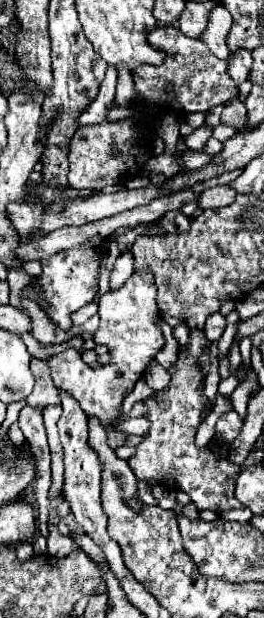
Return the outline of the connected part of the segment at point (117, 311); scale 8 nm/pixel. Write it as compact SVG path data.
M134 271L128 281L114 291L100 295L100 327L94 333L94 341L98 345L108 345L112 361L104 367L92 368L87 365L81 355L74 349L67 349L48 360L51 376L56 387L70 391L70 395L80 403L88 417L98 417L100 423L108 431L110 447L116 449L124 445L122 433L116 433L110 425L120 419L122 399L132 391L134 383L144 375L148 361L156 355L158 347L162 347L164 339L160 329L156 327L156 317L160 315L156 307L156 287L152 271Z

